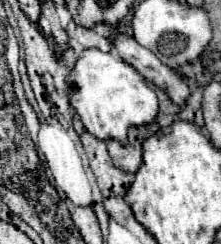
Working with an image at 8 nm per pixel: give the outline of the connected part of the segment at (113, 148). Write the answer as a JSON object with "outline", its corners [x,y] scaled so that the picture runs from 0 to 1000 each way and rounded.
{"outline":[[[588,520],[579,537],[579,594],[552,602],[525,570],[489,570],[489,627],[525,684],[579,709],[615,709],[643,668],[643,578],[652,578],[661,520]]]}

